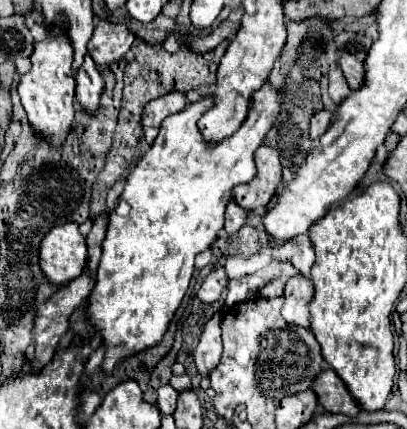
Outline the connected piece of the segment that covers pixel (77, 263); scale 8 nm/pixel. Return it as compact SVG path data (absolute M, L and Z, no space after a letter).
M69 222L55 226L49 234L45 234L41 240L39 262L49 282L57 286L65 286L77 278L87 264L87 244L79 226Z

